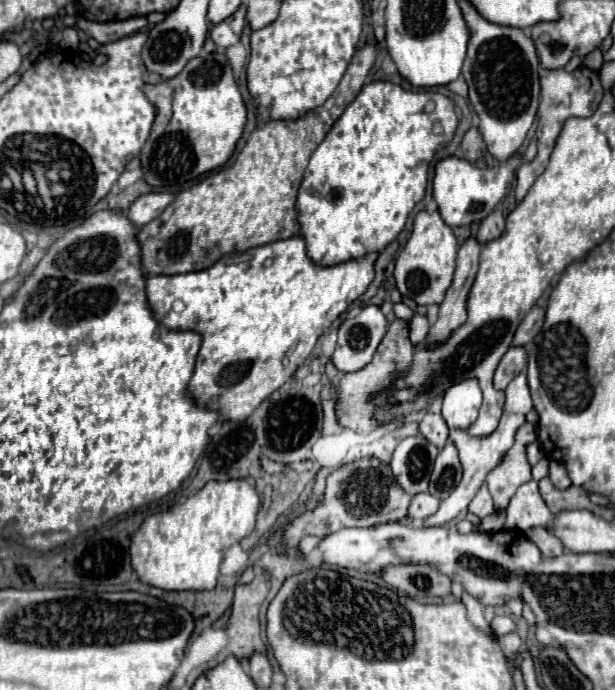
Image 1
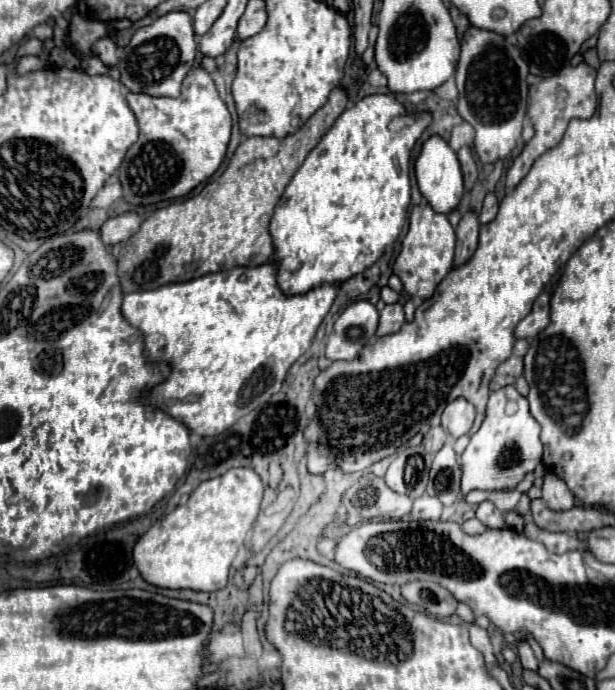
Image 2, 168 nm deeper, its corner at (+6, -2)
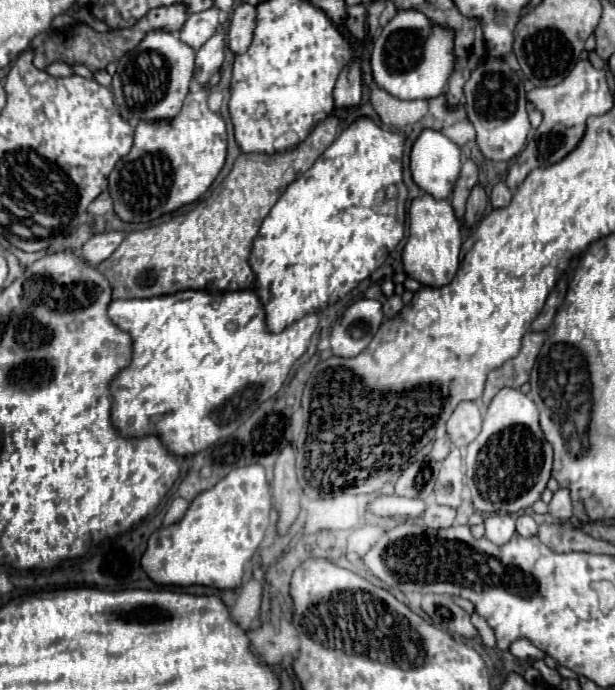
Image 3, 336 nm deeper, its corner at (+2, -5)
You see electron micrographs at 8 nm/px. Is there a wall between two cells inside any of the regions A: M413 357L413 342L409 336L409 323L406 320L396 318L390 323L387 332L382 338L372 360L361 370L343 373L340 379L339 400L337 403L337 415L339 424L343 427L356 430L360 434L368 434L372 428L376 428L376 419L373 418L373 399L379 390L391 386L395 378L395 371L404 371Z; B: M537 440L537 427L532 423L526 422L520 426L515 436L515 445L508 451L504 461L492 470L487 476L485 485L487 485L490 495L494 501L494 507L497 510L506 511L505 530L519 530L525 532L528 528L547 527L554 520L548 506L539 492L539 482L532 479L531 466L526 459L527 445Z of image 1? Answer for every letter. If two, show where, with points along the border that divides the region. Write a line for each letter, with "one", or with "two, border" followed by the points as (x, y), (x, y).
A: one
B: two, border (532, 479), (526, 481), (515, 490), (505, 509)

